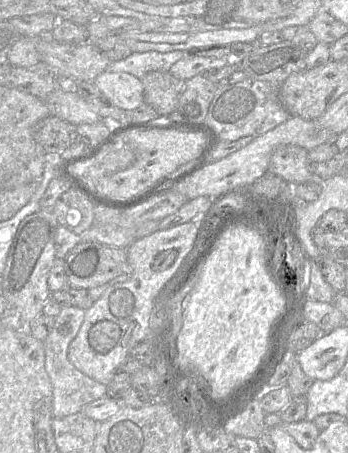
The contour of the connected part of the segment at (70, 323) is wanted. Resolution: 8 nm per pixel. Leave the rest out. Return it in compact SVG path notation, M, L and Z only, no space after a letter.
M75 306L63 307L55 317L54 326L43 342L45 349L45 369L49 375L53 390L54 418L63 418L79 413L85 405L106 396L106 385L86 376L68 360L69 345L83 324L85 311Z

